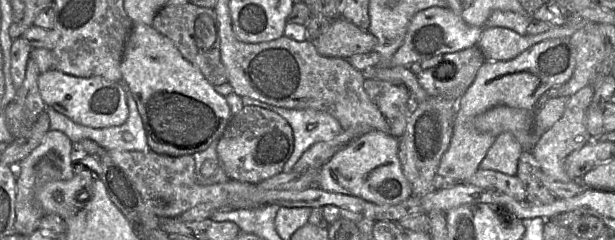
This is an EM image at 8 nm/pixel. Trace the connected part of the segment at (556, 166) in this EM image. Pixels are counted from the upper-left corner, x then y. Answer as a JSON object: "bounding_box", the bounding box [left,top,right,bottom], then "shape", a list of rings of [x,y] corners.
{"bounding_box":[531,85,594,181],"shape":[[[586,85],[571,95],[567,99],[562,117],[551,128],[543,131],[531,148],[531,152],[538,161],[542,172],[558,181],[574,181],[565,170],[565,160],[569,154],[593,139],[585,126],[585,113],[591,105],[594,92],[592,85]]]}

